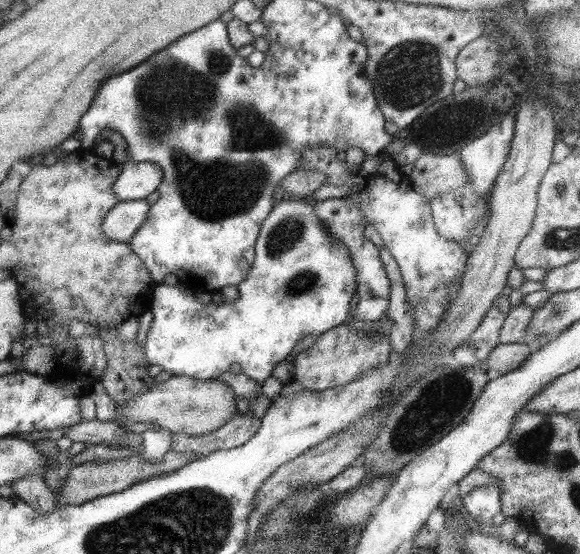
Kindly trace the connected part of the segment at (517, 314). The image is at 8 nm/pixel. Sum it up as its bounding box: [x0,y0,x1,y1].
[499,305,554,352]

